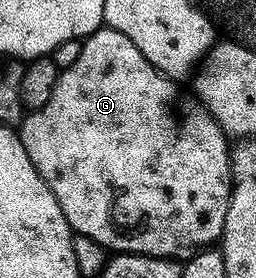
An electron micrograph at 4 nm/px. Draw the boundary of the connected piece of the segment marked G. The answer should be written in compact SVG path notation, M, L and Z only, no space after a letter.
M108 27L96 29L81 41L79 59L71 67L60 70L51 99L43 107L26 112L20 126L21 142L41 178L55 195L70 229L79 237L95 239L106 251L118 253L138 253L148 257L184 258L194 251L200 251L214 243L220 242L225 231L227 207L233 194L233 175L231 172L231 145L219 123L209 114L200 101L186 95L179 88L178 82L172 81L159 72L153 64L123 35Z

